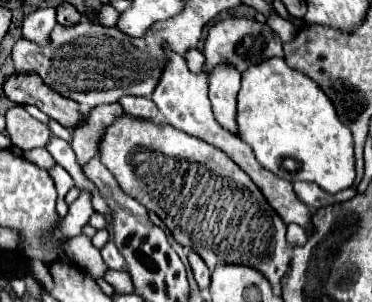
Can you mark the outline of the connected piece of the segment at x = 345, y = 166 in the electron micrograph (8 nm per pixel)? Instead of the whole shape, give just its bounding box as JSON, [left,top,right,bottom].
[236,58,356,194]

